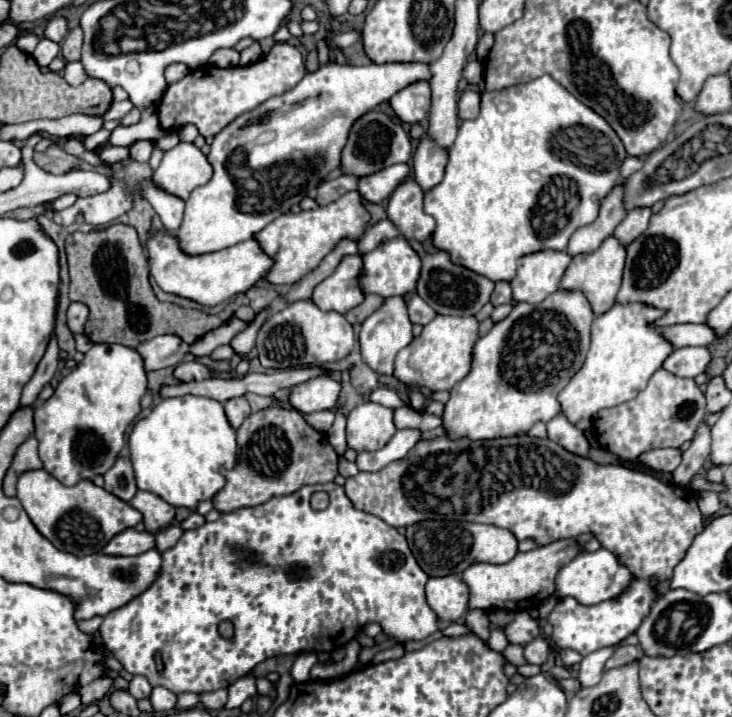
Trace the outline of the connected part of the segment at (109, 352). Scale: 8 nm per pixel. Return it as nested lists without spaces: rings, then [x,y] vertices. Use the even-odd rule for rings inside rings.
[[[92,344],[84,360],[60,380],[54,394],[42,406],[34,408],[36,438],[40,442],[40,460],[44,462],[44,470],[66,486],[74,486],[80,480],[92,480],[94,476],[104,476],[124,448],[126,430],[142,410],[140,400],[146,394],[146,388],[144,364],[134,348],[126,348],[122,344]]]

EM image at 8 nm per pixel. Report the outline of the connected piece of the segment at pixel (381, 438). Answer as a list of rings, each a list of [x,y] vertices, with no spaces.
[[[364,402],[348,414],[346,424],[346,442],[348,448],[362,450],[380,450],[396,434],[394,410],[382,404]]]

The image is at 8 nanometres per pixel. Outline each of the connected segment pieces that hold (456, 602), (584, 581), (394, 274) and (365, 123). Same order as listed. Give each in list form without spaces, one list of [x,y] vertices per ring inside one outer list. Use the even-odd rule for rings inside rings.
[[[456,574],[430,578],[426,600],[442,622],[456,622],[468,610],[468,584]]]
[[[600,548],[596,552],[580,552],[570,564],[560,570],[556,578],[556,596],[572,596],[580,604],[600,604],[606,600],[620,598],[620,594],[624,594],[634,580],[636,576],[628,570],[626,564],[622,564],[618,554],[606,548]]]
[[[398,236],[382,242],[376,250],[362,256],[362,270],[358,274],[358,284],[364,294],[378,294],[382,298],[404,296],[416,288],[420,276],[420,256],[410,248],[410,244]]]
[[[368,112],[352,126],[352,132],[348,136],[348,144],[344,146],[342,168],[344,168],[344,172],[350,172],[354,176],[366,176],[366,174],[378,172],[382,168],[388,168],[392,164],[408,162],[410,156],[412,156],[410,138],[402,130],[402,126],[394,124],[382,112]]]

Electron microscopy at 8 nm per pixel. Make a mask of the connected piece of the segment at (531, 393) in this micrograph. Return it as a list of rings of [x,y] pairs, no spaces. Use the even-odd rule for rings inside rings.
[[[556,290],[540,304],[518,302],[514,310],[492,330],[482,336],[472,354],[472,372],[450,390],[450,400],[444,406],[442,428],[450,440],[490,440],[506,438],[528,432],[538,420],[548,422],[560,412],[556,396],[570,382],[570,378],[582,368],[590,348],[590,326],[594,312],[590,302],[580,290]]]

